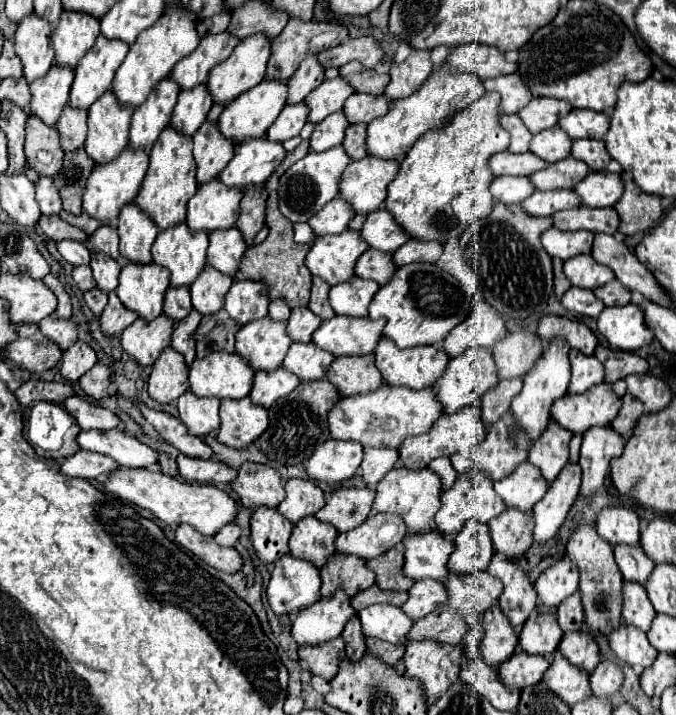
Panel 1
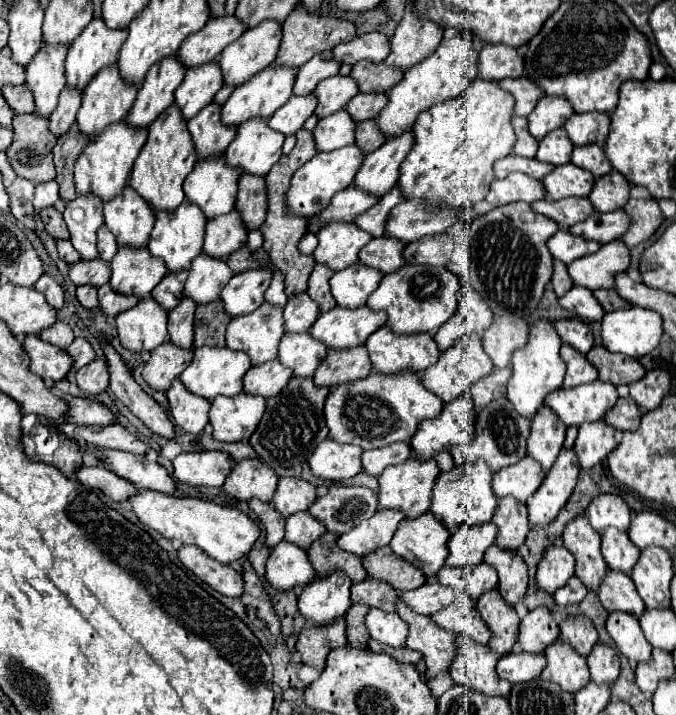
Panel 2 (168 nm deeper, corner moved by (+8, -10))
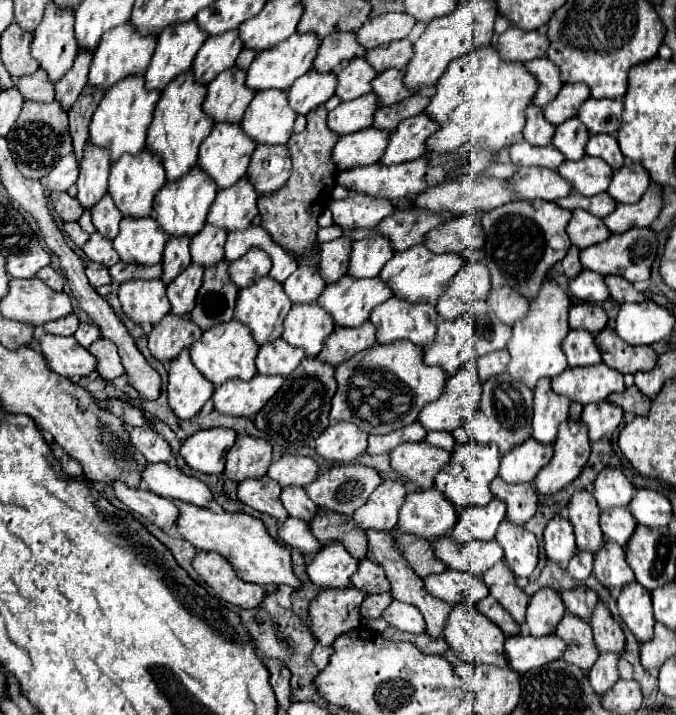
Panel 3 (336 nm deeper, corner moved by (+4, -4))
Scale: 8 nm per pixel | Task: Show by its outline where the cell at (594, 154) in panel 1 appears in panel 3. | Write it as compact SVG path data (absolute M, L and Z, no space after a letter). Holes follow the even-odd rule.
M609 134L591 136L589 142L587 142L585 152L587 152L589 156L599 156L599 158L603 158L613 170L621 168L623 162L625 162L625 158L623 158L623 154L621 154L621 150L619 150L617 140L615 140L613 136L609 136Z

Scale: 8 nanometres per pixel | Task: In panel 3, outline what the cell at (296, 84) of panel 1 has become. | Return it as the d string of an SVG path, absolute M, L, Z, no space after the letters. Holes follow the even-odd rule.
M341 32L331 34L325 38L317 50L317 56L313 60L313 70L317 72L333 72L341 60L351 60L357 56L363 56L365 48L355 40L355 32Z

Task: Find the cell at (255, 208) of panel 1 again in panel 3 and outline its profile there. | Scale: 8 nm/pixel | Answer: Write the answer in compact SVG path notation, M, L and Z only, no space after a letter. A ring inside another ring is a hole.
M257 146L247 168L247 180L255 186L257 194L273 194L285 184L285 180L289 178L289 170L291 162L289 154L285 154L285 146Z

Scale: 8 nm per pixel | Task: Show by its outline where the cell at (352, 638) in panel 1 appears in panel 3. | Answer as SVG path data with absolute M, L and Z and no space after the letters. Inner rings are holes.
M385 592L385 594L373 594L373 596L367 596L361 604L361 620L377 620L383 612L385 606L389 606L391 602L391 594Z

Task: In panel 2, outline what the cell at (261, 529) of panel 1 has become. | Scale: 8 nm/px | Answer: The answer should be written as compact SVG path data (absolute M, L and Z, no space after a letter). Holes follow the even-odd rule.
M247 500L249 508L257 514L257 518L263 522L265 530L267 530L267 546L273 548L275 544L279 544L285 536L285 516L281 516L281 512L277 512L273 506L269 506L269 502L261 502L261 500Z

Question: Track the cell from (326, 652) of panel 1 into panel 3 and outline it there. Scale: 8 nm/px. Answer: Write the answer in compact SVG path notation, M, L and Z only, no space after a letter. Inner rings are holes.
M323 590L319 592L319 596L315 596L309 604L309 632L311 636L321 644L321 646L331 646L335 642L335 638L339 638L341 634L355 630L361 620L359 620L359 606L363 602L365 594L361 594L359 590Z

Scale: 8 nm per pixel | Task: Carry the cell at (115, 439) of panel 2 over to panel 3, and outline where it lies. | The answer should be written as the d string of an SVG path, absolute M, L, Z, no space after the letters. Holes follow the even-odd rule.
M147 426L129 430L129 440L133 448L147 458L147 462L169 462L173 458L169 444Z

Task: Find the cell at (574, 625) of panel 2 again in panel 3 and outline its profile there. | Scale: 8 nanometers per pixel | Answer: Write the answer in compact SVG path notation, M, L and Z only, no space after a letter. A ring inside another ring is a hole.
M575 588L575 590L565 590L561 594L563 604L567 608L567 614L573 614L585 622L591 620L593 610L597 606L597 596L595 592L587 590L587 588Z

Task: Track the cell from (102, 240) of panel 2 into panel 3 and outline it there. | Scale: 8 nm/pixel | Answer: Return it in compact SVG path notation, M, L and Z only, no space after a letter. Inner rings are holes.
M105 196L99 206L91 210L93 214L93 224L99 234L103 234L107 240L113 240L119 234L119 222L121 222L121 212L117 206L113 206L113 200Z

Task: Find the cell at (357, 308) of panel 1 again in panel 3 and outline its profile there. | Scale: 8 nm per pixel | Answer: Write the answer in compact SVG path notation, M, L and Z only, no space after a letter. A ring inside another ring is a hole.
M365 238L353 242L347 276L375 278L391 258L393 258L393 250L387 238Z

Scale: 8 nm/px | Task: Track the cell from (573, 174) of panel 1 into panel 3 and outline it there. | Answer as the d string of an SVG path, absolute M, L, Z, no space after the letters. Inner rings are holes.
M583 156L577 162L565 160L557 172L573 186L575 192L583 196L595 196L605 192L613 176L611 166L601 162L601 158L593 156Z

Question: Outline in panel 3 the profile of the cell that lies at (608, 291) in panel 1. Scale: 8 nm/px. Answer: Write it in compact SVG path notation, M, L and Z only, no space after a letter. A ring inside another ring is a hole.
M609 276L605 278L605 284L609 288L611 298L617 304L625 304L625 302L643 302L645 296L635 290L635 286L631 282L625 282L625 278L617 278L617 276Z

